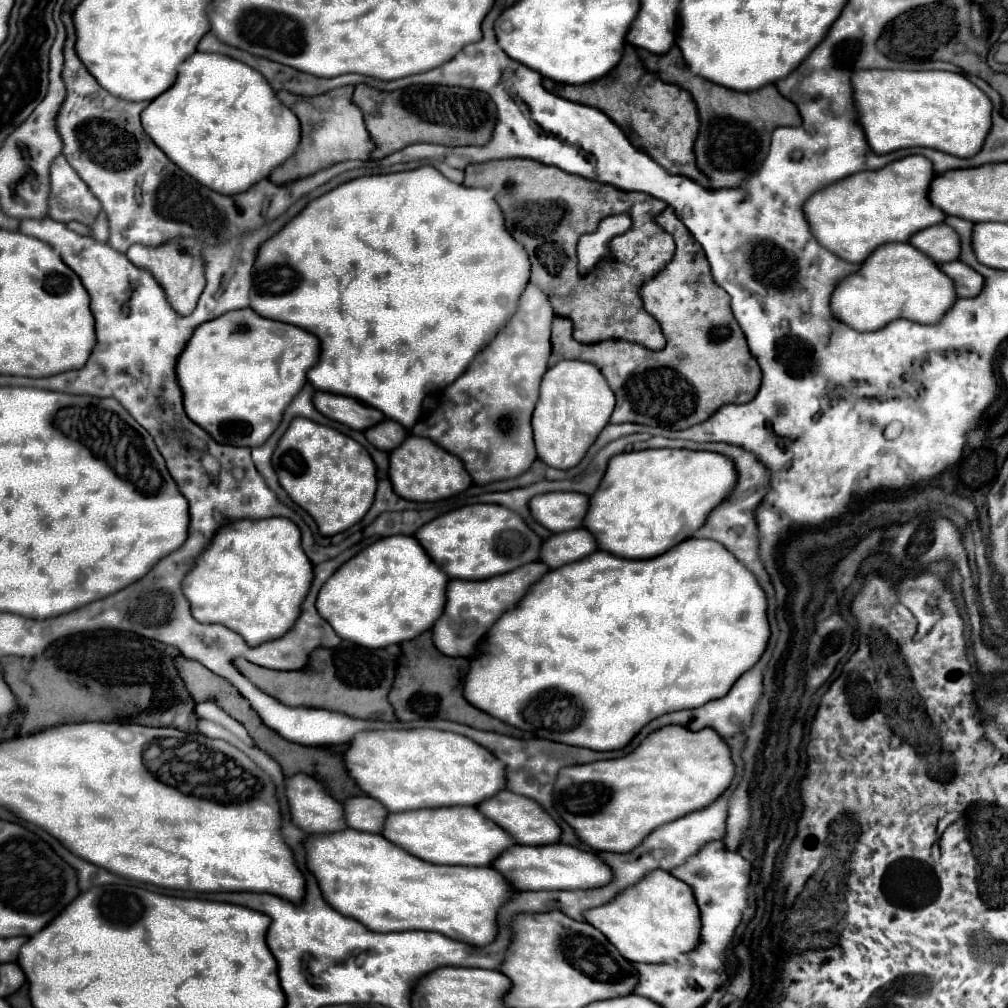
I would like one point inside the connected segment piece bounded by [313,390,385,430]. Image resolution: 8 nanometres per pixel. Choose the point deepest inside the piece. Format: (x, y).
(348, 411)

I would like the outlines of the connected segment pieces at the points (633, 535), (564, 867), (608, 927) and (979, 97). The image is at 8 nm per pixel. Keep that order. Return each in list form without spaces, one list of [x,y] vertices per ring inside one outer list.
[[[659,448],[615,454],[607,464],[607,472],[599,488],[589,496],[591,508],[587,510],[587,520],[583,520],[583,526],[591,534],[597,532],[595,540],[599,544],[599,550],[603,552],[611,552],[613,556],[623,556],[629,560],[653,558],[687,540],[691,532],[695,532],[707,520],[709,512],[719,504],[719,500],[723,500],[731,492],[735,480],[737,472],[731,460],[715,452]]]
[[[515,844],[511,852],[503,852],[495,864],[491,864],[515,890],[587,890],[599,888],[611,880],[611,870],[593,852],[579,850],[567,844],[545,846],[521,846]]]
[[[665,870],[651,872],[643,884],[627,888],[623,896],[615,896],[615,900],[611,900],[611,904],[603,904],[603,908],[591,908],[583,918],[591,926],[599,928],[599,932],[619,948],[619,954],[627,956],[631,962],[661,964],[667,962],[669,956],[691,952],[699,944],[701,924],[695,896],[685,882]]]
[[[855,70],[851,74],[857,122],[875,154],[925,146],[951,156],[975,156],[991,128],[991,100],[963,74],[941,70]]]

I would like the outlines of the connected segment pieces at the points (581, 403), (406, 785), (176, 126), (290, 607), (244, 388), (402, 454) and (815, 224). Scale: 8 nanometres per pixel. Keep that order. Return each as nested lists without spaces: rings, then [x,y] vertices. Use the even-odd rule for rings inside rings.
[[[561,360],[551,366],[541,380],[541,394],[533,412],[533,432],[537,456],[551,468],[573,468],[581,462],[597,434],[609,422],[615,396],[603,374],[589,362]]]
[[[435,728],[359,732],[345,750],[345,768],[357,786],[371,798],[379,800],[389,812],[403,812],[405,808],[477,806],[481,800],[487,800],[505,788],[505,766],[499,764],[491,752],[461,734]]]
[[[205,52],[183,60],[175,84],[141,112],[141,124],[183,172],[227,196],[267,178],[299,144],[297,116],[277,100],[259,72],[239,60]]]
[[[289,518],[237,520],[215,532],[181,588],[195,620],[223,624],[241,634],[249,646],[257,646],[283,636],[295,624],[311,578],[313,566],[301,548],[301,532]]]
[[[251,308],[225,312],[223,316],[195,328],[191,340],[179,354],[175,374],[183,392],[185,412],[215,442],[255,448],[263,444],[271,436],[271,432],[275,432],[285,408],[303,388],[307,370],[317,362],[317,356],[319,340],[303,328],[261,318]]]
[[[411,434],[389,456],[389,480],[393,484],[393,490],[401,498],[415,502],[437,502],[443,498],[451,498],[473,484],[463,462],[455,454],[449,454],[429,438],[419,438]]]
[[[905,156],[881,170],[857,172],[821,188],[803,204],[803,214],[823,248],[851,264],[863,264],[877,246],[907,242],[915,232],[943,222],[945,214],[927,198],[933,176],[925,156]]]

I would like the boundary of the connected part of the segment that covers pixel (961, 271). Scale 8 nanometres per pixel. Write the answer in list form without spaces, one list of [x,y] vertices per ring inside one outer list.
[[[953,260],[947,264],[939,264],[941,272],[945,272],[953,284],[955,284],[955,292],[959,298],[973,298],[981,292],[983,288],[983,276],[979,276],[971,266]]]

